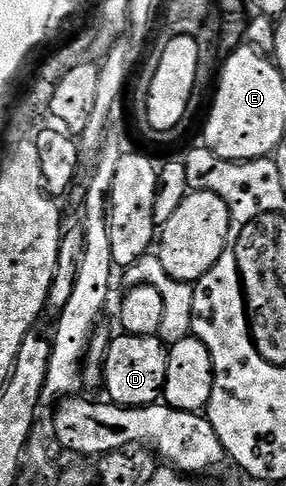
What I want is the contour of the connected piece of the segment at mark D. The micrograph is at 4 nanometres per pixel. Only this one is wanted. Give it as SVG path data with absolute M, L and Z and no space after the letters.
M117 333L109 341L104 361L104 380L107 401L114 406L155 406L161 401L166 384L166 364L169 347L159 337L134 336Z

